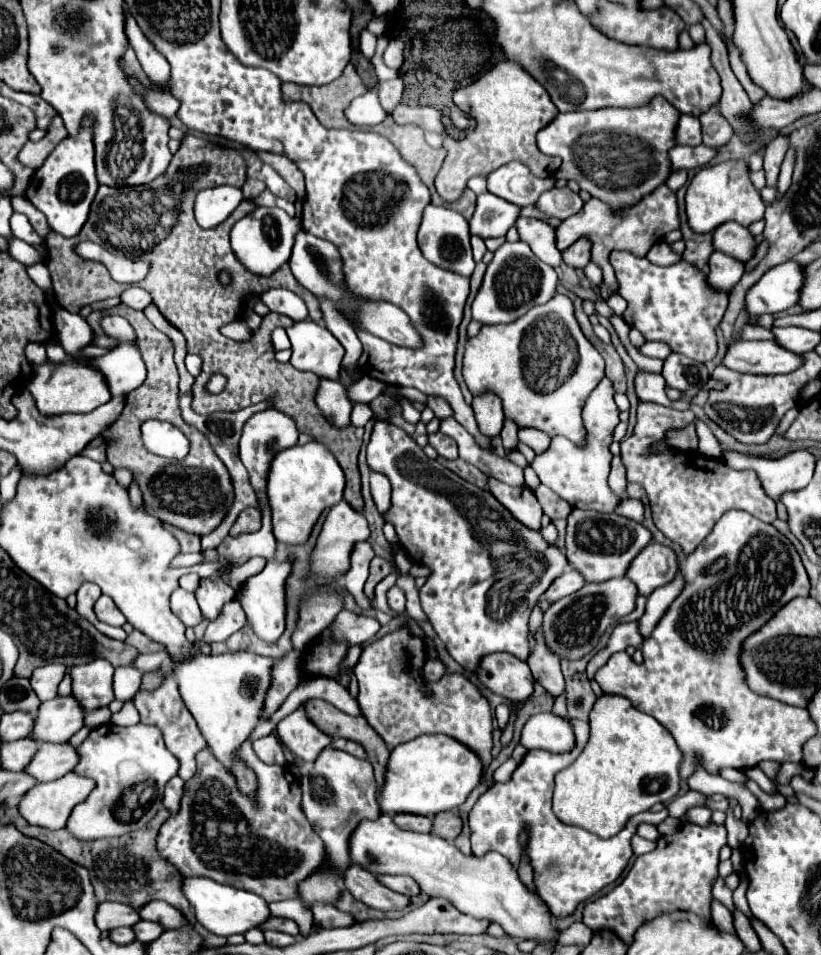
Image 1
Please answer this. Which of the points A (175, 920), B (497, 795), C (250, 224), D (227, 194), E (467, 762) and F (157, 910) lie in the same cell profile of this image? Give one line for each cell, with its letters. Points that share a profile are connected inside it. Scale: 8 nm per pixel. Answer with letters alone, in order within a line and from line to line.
A F
B
C
D
E

